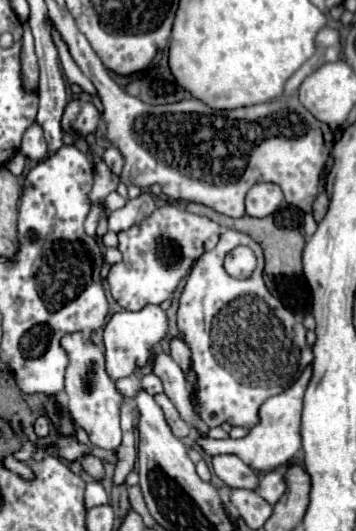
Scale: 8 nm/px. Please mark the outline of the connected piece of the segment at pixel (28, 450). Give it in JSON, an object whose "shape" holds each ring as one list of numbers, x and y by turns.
{"shape":[[26,440,26,442,20,446,20,450,16,452,16,458,18,458,18,460,28,460,28,458,32,458,38,450,40,450,40,448,38,448,34,442]]}

